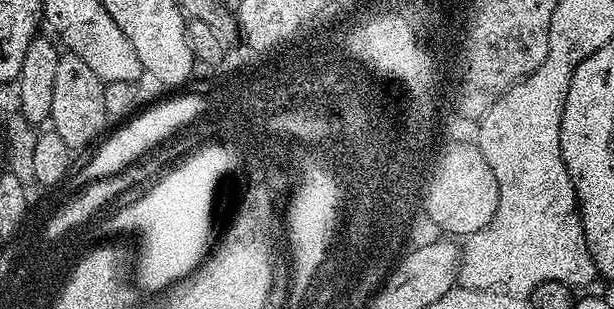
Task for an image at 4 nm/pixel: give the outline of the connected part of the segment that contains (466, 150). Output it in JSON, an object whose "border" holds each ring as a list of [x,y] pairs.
{"border":[[[460,142],[443,154],[441,168],[435,170],[432,192],[427,194],[427,206],[443,232],[453,238],[475,234],[491,222],[495,206],[499,206],[499,186],[476,143]]]}

